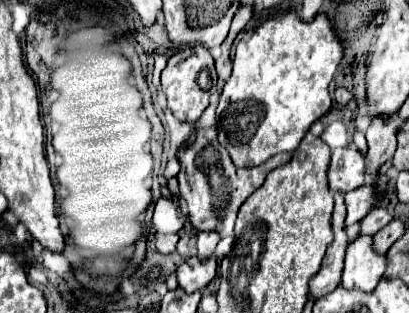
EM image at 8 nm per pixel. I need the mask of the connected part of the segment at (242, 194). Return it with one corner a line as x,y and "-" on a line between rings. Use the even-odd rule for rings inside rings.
195,125
195,139
193,143
183,143
183,149
177,153
177,159
181,163
179,171
179,191
181,197
189,205
189,221
197,231
217,231
221,237
233,235
233,225
239,213
239,207
245,203
245,199
263,185
269,171
285,165
291,159
291,153
275,155
271,161
253,167
253,169
239,169
229,159
229,153
225,147
217,141
217,125
213,127
201,127

